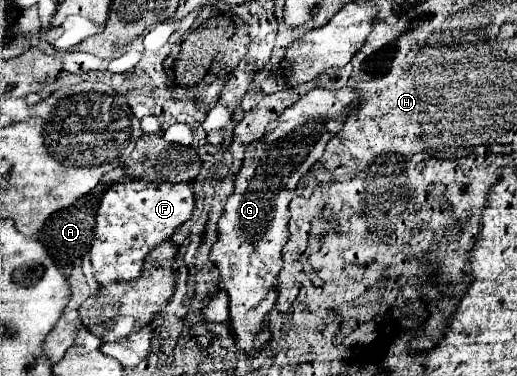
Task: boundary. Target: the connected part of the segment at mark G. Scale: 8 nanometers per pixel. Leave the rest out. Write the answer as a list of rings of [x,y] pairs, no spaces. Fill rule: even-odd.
[[[317,87],[317,89],[309,91],[307,95],[303,95],[297,103],[287,107],[279,119],[275,119],[273,123],[267,125],[265,137],[251,143],[245,151],[241,171],[237,173],[237,179],[235,179],[235,191],[229,195],[225,213],[217,223],[219,241],[213,245],[211,261],[217,265],[217,269],[221,273],[219,289],[225,291],[229,297],[229,319],[231,319],[229,323],[231,323],[231,331],[235,335],[235,343],[241,351],[245,351],[245,355],[249,359],[259,355],[265,349],[265,343],[271,341],[271,329],[267,327],[265,319],[277,301],[277,291],[273,287],[277,285],[277,277],[279,277],[281,265],[283,265],[281,249],[289,241],[287,223],[289,223],[291,215],[289,215],[287,207],[293,199],[295,187],[297,187],[299,179],[309,173],[309,169],[315,165],[315,161],[321,159],[327,141],[341,131],[351,107],[357,105],[357,97],[359,97],[357,91],[349,89],[349,87],[337,89],[337,91],[327,91],[327,89]]]

